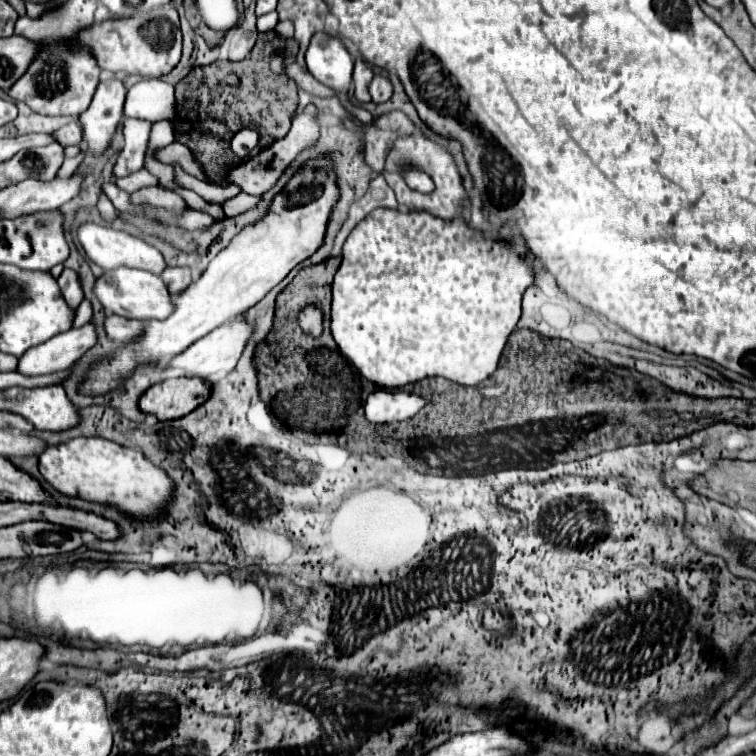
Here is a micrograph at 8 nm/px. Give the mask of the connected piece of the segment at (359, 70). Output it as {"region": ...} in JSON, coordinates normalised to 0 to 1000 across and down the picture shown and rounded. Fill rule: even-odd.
{"region":[[[476,73],[471,77],[466,98],[468,130],[471,130],[476,138],[487,138],[487,135],[492,135],[492,132],[489,132],[489,124],[487,124],[487,108],[492,106],[495,97],[492,86],[478,78],[480,77]]]}

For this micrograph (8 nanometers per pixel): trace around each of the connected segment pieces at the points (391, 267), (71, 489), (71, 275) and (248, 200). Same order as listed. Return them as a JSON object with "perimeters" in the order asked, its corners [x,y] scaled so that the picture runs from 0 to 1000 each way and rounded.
{"perimeters":[[[[499,275],[463,307],[463,312],[455,320],[452,349],[439,376],[439,426],[437,426],[439,444],[444,447],[450,466],[474,487],[474,492],[500,511],[529,513],[566,497],[585,497],[611,511],[632,511],[656,489],[669,447],[685,429],[690,389],[704,373],[706,373],[704,352],[696,349],[685,336],[675,333],[672,320],[667,320],[664,315],[648,317],[640,310],[630,310],[614,291],[577,291],[571,283],[558,278],[532,280],[532,278],[516,278],[516,275]]],[[[103,577],[74,590],[63,590],[61,598],[53,601],[53,627],[85,653],[122,664],[143,664],[183,685],[201,685],[212,680],[228,651],[222,630],[212,624],[212,619],[204,619],[185,595],[164,593],[130,577]]],[[[85,354],[85,360],[79,362],[77,368],[77,378],[82,384],[82,392],[87,397],[87,402],[93,407],[103,407],[103,402],[108,399],[111,389],[108,389],[108,381],[106,381],[106,373],[103,373],[103,362],[98,357],[90,357]]],[[[320,254],[320,257],[315,257],[312,262],[299,265],[299,267],[294,270],[294,275],[296,275],[296,283],[299,283],[299,286],[315,286],[315,283],[320,283],[323,278],[336,275],[336,272],[341,270],[341,265],[344,265],[341,259],[331,259],[331,257]]]]}

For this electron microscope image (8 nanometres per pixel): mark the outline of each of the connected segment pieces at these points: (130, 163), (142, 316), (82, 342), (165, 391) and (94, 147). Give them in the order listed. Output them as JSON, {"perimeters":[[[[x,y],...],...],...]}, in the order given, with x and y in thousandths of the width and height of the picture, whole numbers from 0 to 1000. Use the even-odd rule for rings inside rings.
{"perimeters":[[[[164,156],[164,183],[167,190],[153,212],[151,233],[172,233],[190,222],[190,206],[198,188],[198,172],[201,164],[196,159],[180,159],[180,156]]],[[[167,352],[140,357],[135,368],[127,368],[122,386],[132,397],[140,413],[167,418],[167,421],[183,421],[188,426],[201,421],[217,423],[220,418],[225,418],[225,410],[230,410],[225,402],[225,389],[212,365],[204,365],[190,357],[175,357]]],[[[122,429],[108,434],[93,434],[26,471],[21,492],[29,497],[53,497],[90,489],[116,460],[127,455],[127,439]]],[[[228,500],[198,511],[183,529],[190,548],[204,548],[209,556],[233,556],[254,545],[275,526],[278,516],[267,503]]],[[[156,103],[130,111],[119,143],[106,153],[108,183],[127,209],[138,206],[138,201],[146,196],[153,169],[164,156],[167,122],[167,114]]]]}

